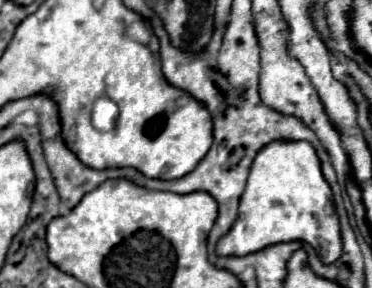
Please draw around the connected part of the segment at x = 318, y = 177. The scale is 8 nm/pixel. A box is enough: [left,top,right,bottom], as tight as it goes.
[217,140,341,264]

